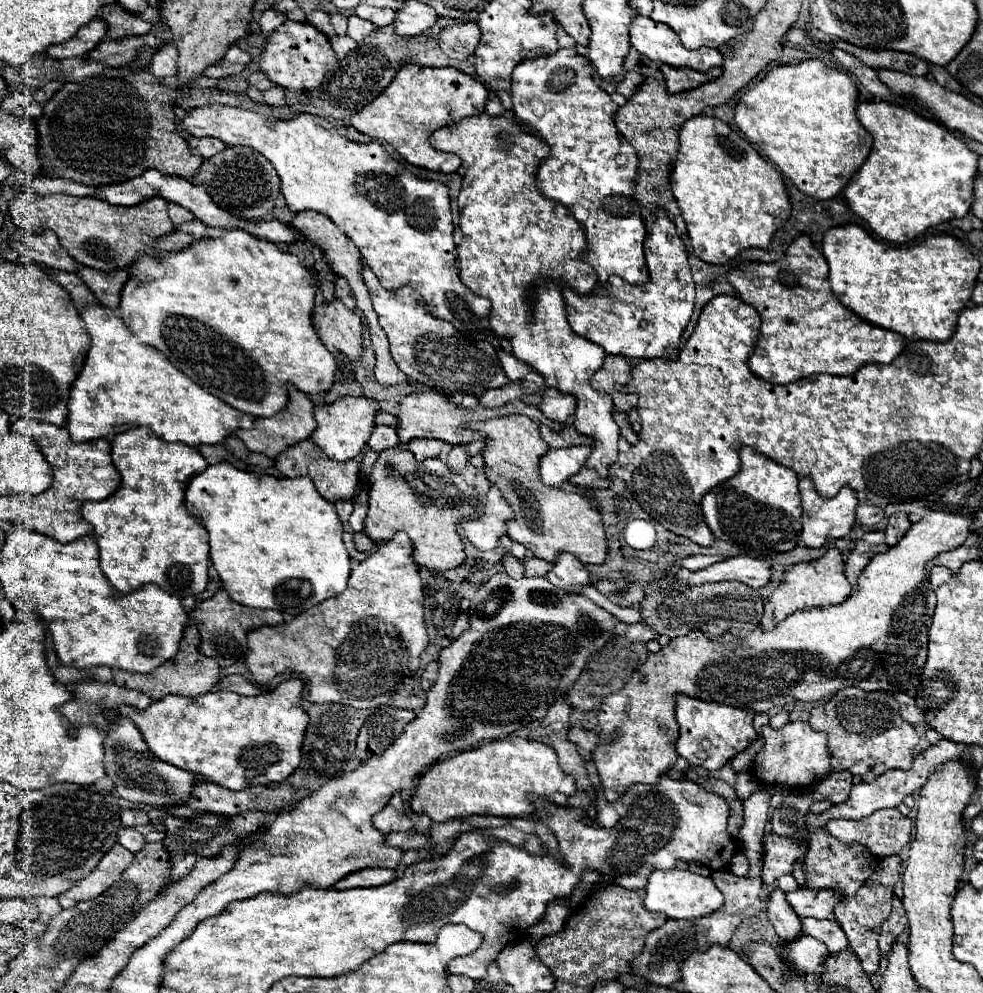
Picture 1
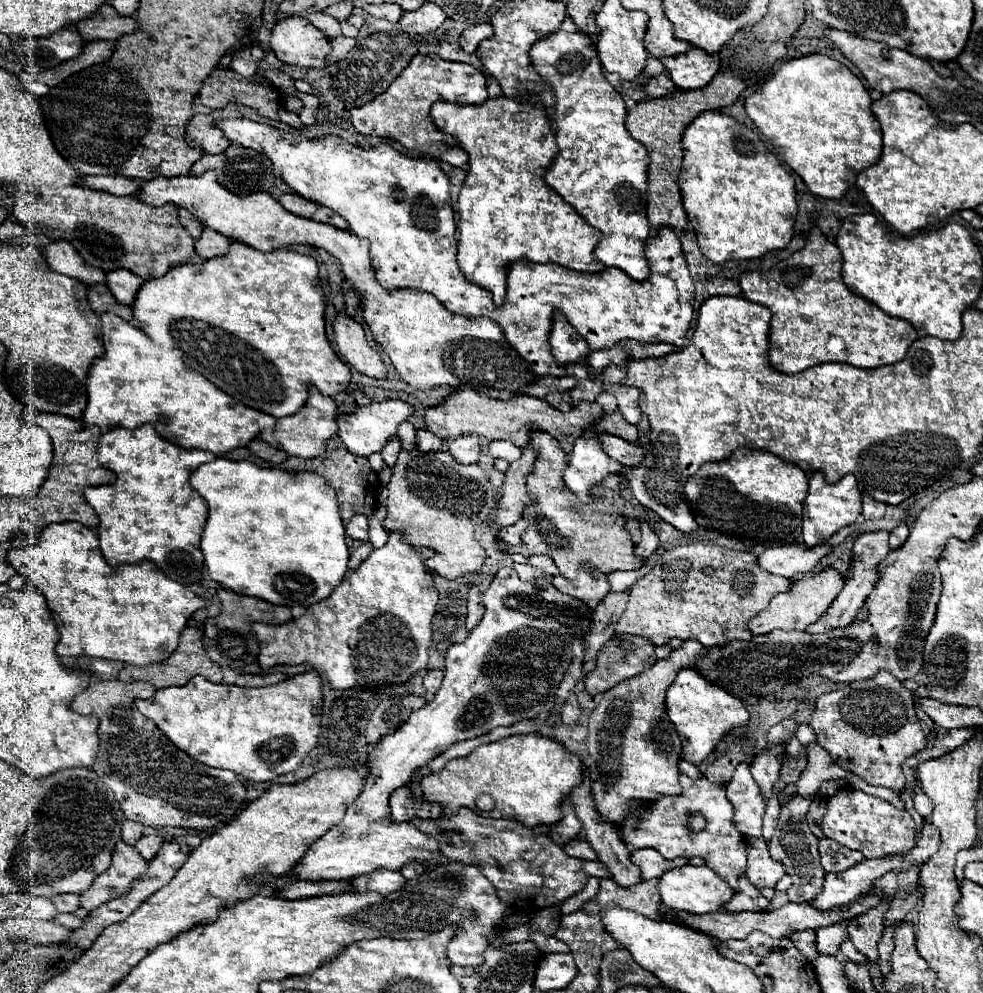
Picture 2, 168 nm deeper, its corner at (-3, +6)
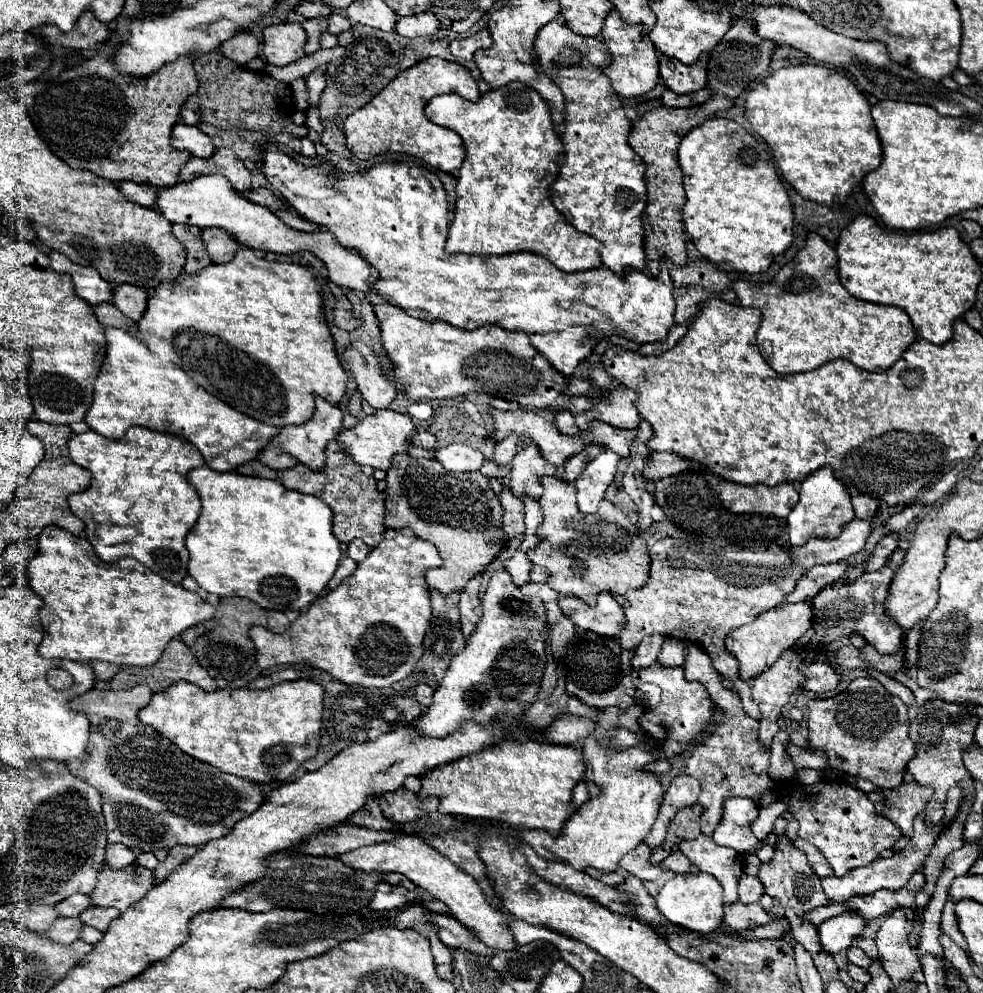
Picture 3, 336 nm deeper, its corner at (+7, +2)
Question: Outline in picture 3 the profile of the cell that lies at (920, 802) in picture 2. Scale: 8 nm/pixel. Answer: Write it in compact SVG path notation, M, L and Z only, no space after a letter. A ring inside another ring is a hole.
M904 782L894 790L878 788L868 794L876 806L876 812L898 824L908 838L912 836L912 820L926 808L930 796L932 788L924 788L916 782Z

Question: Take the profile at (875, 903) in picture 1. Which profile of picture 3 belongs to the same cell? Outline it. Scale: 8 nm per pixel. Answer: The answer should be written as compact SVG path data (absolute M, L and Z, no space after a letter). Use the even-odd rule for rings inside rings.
M850 946L846 954L848 954L848 960L852 964L856 964L856 966L862 966L862 968L868 968L870 966L870 958L858 946Z

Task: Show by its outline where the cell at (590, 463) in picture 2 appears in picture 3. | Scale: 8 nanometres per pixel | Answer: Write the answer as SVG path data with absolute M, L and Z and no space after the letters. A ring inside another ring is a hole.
M600 452L576 478L574 484L578 490L578 508L582 514L598 510L598 502L604 498L606 488L614 480L618 460L620 456L616 456L616 452Z

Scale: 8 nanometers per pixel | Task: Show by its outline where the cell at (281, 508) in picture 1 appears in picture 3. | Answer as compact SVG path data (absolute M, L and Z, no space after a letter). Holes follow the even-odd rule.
M208 466L192 470L188 480L202 500L200 518L186 536L186 548L190 552L188 572L200 588L218 596L242 596L262 608L282 612L304 610L320 596L340 560L338 540L332 532L334 514L322 498L288 490L276 480L238 472L216 472Z

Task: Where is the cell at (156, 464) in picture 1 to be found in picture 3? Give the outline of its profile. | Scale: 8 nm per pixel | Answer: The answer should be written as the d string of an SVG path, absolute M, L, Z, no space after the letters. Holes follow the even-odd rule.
M132 426L124 440L110 440L106 436L100 436L92 430L74 434L68 442L70 458L78 466L86 466L92 472L92 484L88 490L72 494L68 498L68 504L72 512L84 520L86 524L86 538L92 544L94 552L104 562L118 562L126 556L136 558L152 572L160 574L166 580L172 580L174 584L180 584L182 578L188 574L188 560L190 554L184 546L186 534L194 528L198 514L200 514L200 498L196 490L186 480L186 474L192 468L198 468L204 464L204 458L196 448L190 448L186 440L158 434L148 428Z

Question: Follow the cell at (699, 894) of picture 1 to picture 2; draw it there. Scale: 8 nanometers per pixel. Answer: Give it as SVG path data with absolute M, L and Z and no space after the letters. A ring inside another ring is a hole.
M692 864L668 870L664 876L660 876L658 890L660 890L662 902L668 908L686 910L690 914L716 912L720 906L724 906L734 896L734 890L712 868L708 868L708 866L692 866Z

